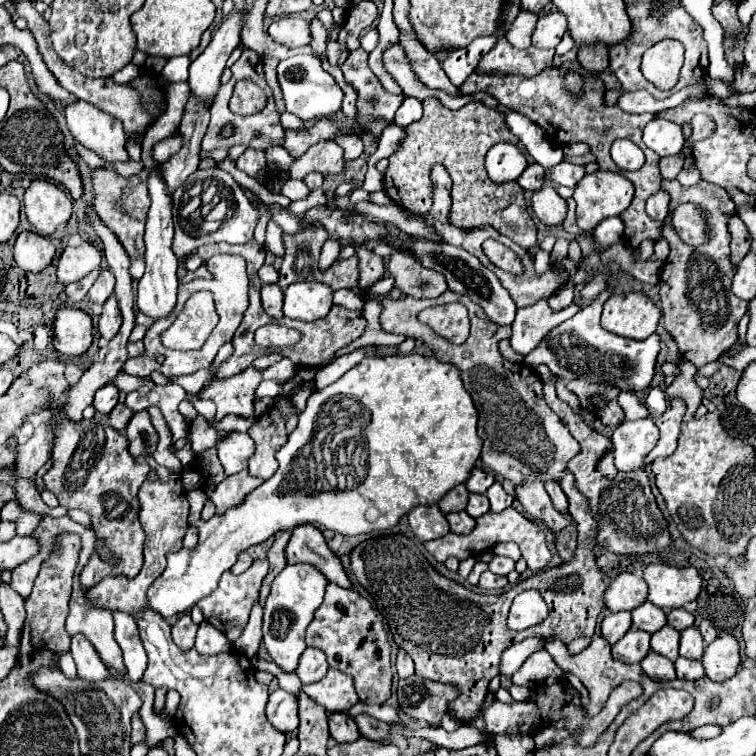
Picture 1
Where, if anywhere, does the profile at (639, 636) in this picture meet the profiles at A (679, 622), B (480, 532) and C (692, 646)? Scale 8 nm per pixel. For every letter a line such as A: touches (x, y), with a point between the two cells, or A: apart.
A: apart
B: apart
C: apart

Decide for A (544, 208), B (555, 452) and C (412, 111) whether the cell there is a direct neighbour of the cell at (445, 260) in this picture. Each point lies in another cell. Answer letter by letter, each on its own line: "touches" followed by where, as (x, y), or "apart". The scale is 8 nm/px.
A: apart
B: touches (479, 306)
C: apart

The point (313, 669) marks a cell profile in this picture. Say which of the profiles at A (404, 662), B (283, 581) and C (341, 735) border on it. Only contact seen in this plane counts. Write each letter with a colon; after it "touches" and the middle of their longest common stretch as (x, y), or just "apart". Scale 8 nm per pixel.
A: apart
B: touches (299, 657)
C: apart

